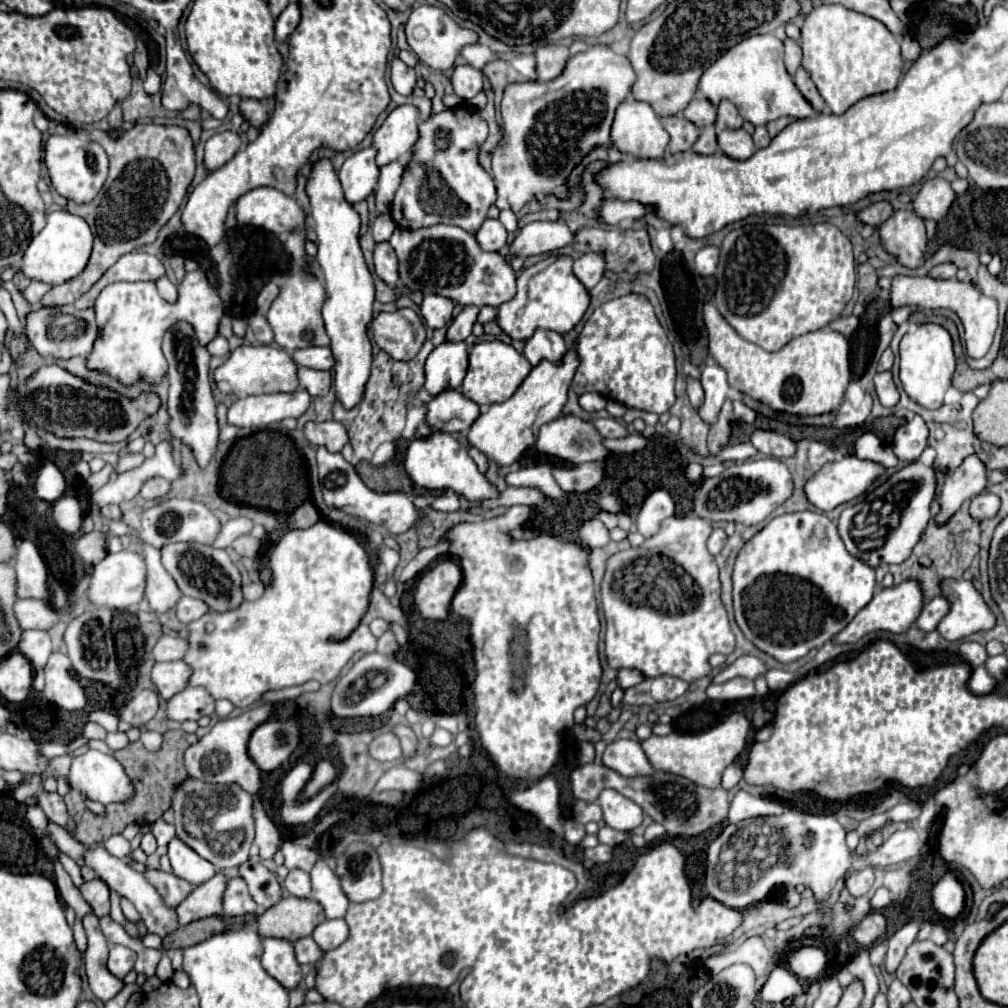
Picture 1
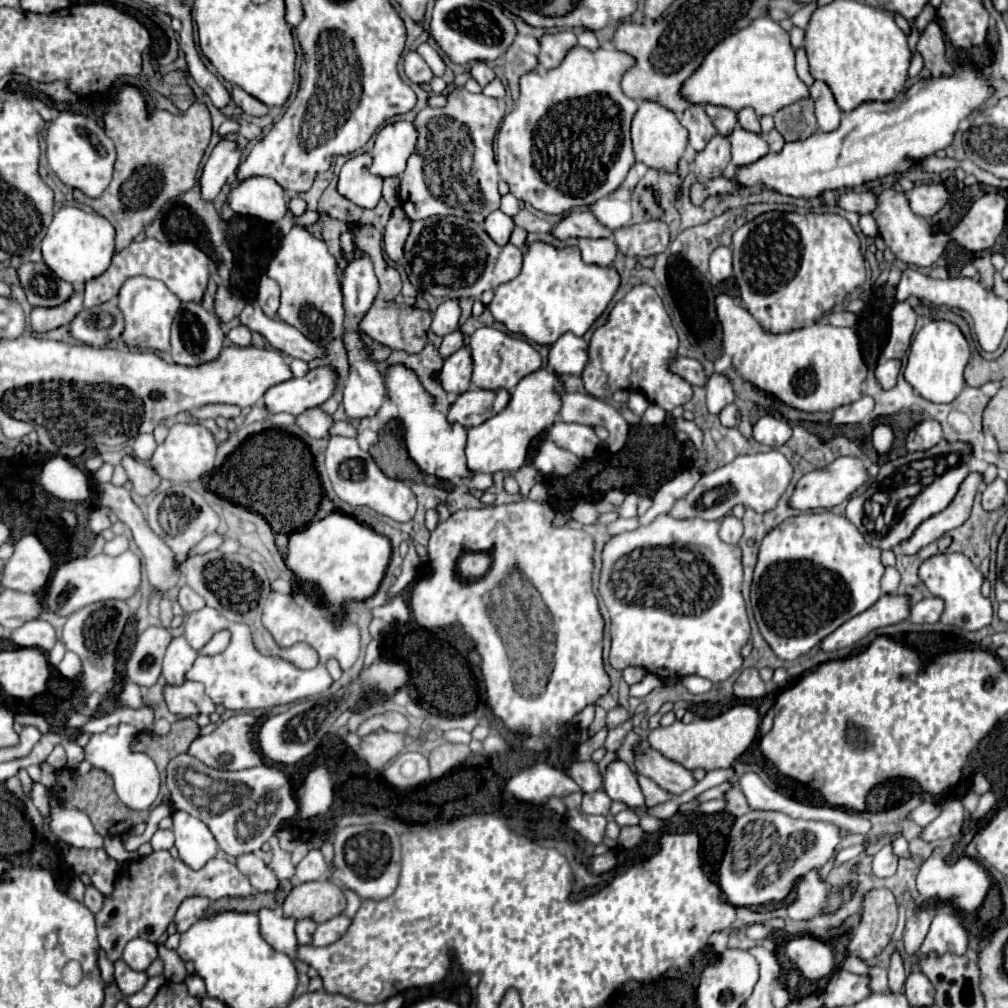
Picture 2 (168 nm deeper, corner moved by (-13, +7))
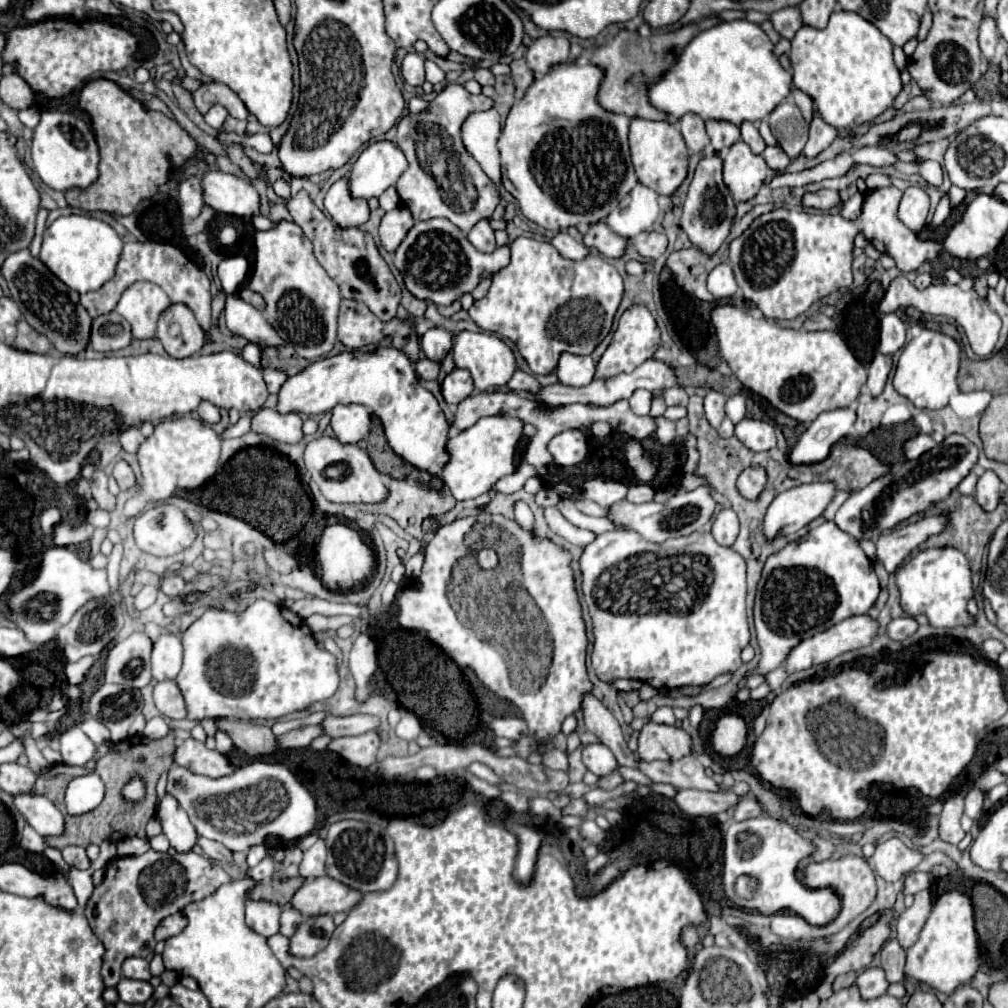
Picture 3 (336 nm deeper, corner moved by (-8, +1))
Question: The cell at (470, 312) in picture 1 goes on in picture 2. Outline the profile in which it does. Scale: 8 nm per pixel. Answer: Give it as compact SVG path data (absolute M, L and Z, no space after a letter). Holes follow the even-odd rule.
M460 330L448 334L448 336L442 340L440 348L438 348L442 360L446 360L450 354L454 354L458 348L462 348L462 344L464 344L464 338L462 338L462 332L460 332Z

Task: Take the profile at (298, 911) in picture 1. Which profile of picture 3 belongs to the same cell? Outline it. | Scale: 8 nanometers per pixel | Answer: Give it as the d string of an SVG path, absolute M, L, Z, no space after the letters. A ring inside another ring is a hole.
M321 876L307 880L291 898L291 906L299 910L303 916L321 916L321 914L337 914L349 912L359 900L357 890L349 890L349 886L341 886L341 882Z

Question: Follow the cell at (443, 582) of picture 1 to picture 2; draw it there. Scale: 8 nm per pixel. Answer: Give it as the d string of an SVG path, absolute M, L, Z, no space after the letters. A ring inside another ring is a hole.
M480 552L480 554L464 554L458 562L458 574L464 580L476 580L484 576L490 570L490 556Z

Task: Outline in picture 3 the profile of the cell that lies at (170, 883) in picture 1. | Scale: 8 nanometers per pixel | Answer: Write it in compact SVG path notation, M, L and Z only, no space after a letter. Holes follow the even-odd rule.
M149 850L141 856L115 858L105 868L105 878L95 886L93 896L83 908L91 930L105 946L101 976L105 986L115 986L121 980L121 962L129 956L147 956L155 948L155 928L159 922L187 904L203 900L217 892L219 886L229 884L231 876L209 858L195 852L189 854L161 854Z

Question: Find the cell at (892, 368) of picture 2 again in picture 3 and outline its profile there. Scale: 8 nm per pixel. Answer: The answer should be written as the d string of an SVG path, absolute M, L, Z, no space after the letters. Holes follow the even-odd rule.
M877 354L869 366L869 380L867 380L867 388L871 392L873 398L877 398L883 388L885 388L885 382L887 382L887 376L891 372L891 366L893 366L893 360L889 356L883 356L883 354Z

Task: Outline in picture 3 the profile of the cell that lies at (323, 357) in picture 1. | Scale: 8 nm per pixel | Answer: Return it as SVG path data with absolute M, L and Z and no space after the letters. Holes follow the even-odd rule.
M227 296L225 320L227 320L227 328L233 334L239 334L247 342L253 342L261 348L267 348L267 346L279 348L285 344L279 338L279 334L273 330L273 326L267 322L267 318L259 310L255 310L251 304L243 302L241 298Z

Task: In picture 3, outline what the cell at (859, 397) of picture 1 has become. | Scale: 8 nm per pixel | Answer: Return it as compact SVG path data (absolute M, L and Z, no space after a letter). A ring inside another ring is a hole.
M839 408L831 412L823 412L797 440L795 448L789 452L789 460L793 464L809 464L821 462L829 456L831 446L849 434L851 426L857 420L855 408Z

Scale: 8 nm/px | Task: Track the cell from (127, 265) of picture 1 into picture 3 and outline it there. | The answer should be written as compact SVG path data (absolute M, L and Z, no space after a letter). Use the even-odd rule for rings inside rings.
M129 242L129 244L125 244L115 276L109 282L105 282L99 290L81 294L81 304L89 312L91 318L107 314L115 308L123 290L137 280L149 280L149 282L161 286L163 292L171 298L171 302L181 302L181 304L189 306L191 312L195 314L195 318L199 320L199 324L205 328L205 332L209 332L209 326L211 326L209 284L211 282L201 268L197 268L179 248L175 248L171 244L161 244L161 242Z

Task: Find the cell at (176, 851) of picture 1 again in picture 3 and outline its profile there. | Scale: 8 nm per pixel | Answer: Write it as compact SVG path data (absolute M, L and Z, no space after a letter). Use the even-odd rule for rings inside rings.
M165 796L161 800L161 806L157 810L157 818L163 826L163 834L169 838L171 846L179 854L187 854L197 846L199 834L175 798Z

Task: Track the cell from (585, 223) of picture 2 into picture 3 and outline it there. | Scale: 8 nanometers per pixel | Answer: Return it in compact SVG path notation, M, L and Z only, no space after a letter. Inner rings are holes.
M603 222L589 226L589 230L583 234L583 244L599 250L607 258L619 258L619 256L623 256L625 248L627 248L627 240L617 236L615 232L611 232L607 228L607 224L603 224Z

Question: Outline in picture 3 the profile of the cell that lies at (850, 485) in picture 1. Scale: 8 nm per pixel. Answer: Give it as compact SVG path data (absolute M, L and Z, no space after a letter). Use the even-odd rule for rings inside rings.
M809 482L781 492L769 506L765 516L765 536L791 534L819 518L837 494L837 484Z

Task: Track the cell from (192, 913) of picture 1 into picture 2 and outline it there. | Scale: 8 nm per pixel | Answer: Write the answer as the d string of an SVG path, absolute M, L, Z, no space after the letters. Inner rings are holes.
M194 896L194 898L186 898L176 916L174 916L174 924L176 924L176 930L182 934L186 932L192 924L196 924L202 916L204 916L204 910L210 906L210 900L208 898L200 898L200 896Z

